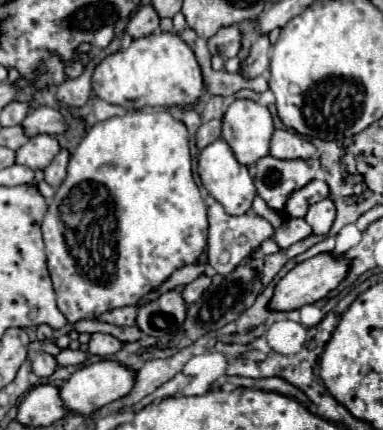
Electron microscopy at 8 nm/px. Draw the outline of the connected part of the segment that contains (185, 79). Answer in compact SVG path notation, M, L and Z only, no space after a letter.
M154 32L132 40L132 44L116 54L106 56L92 76L92 90L100 100L130 108L170 108L188 106L204 96L202 72L190 46L172 32Z

